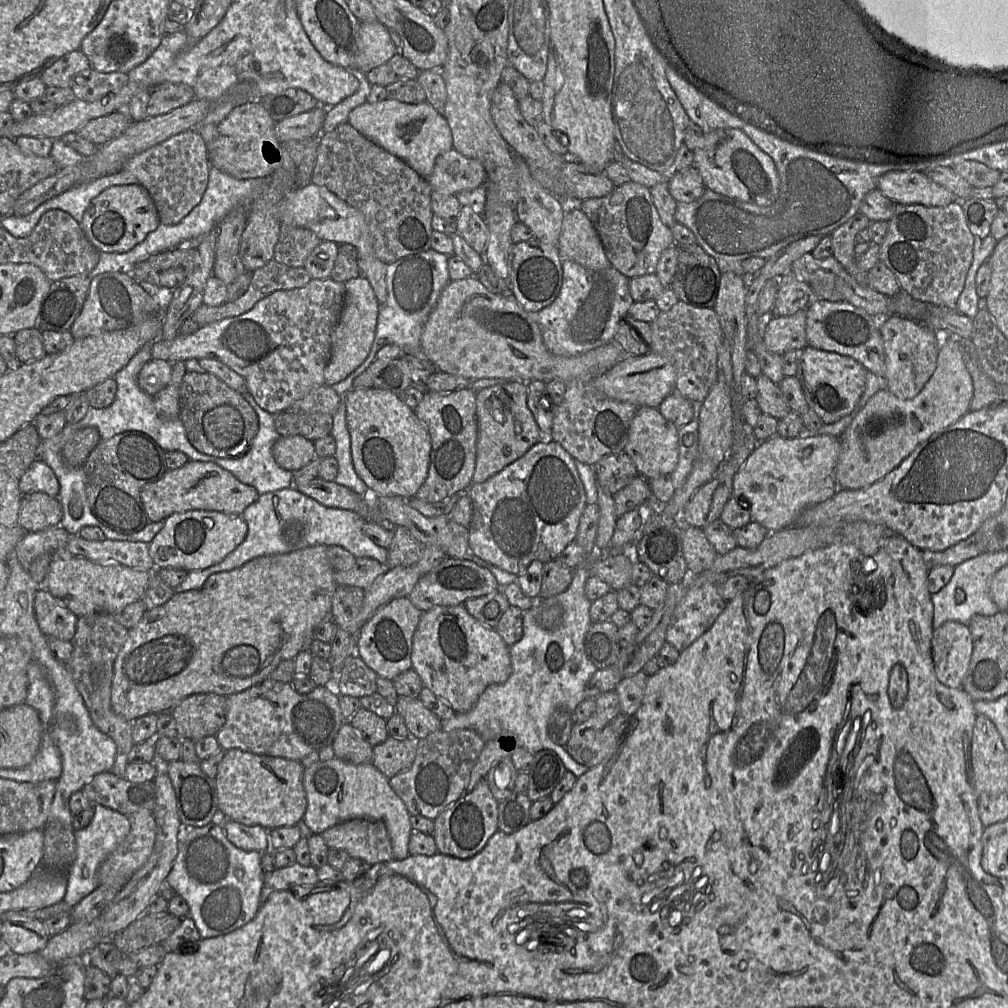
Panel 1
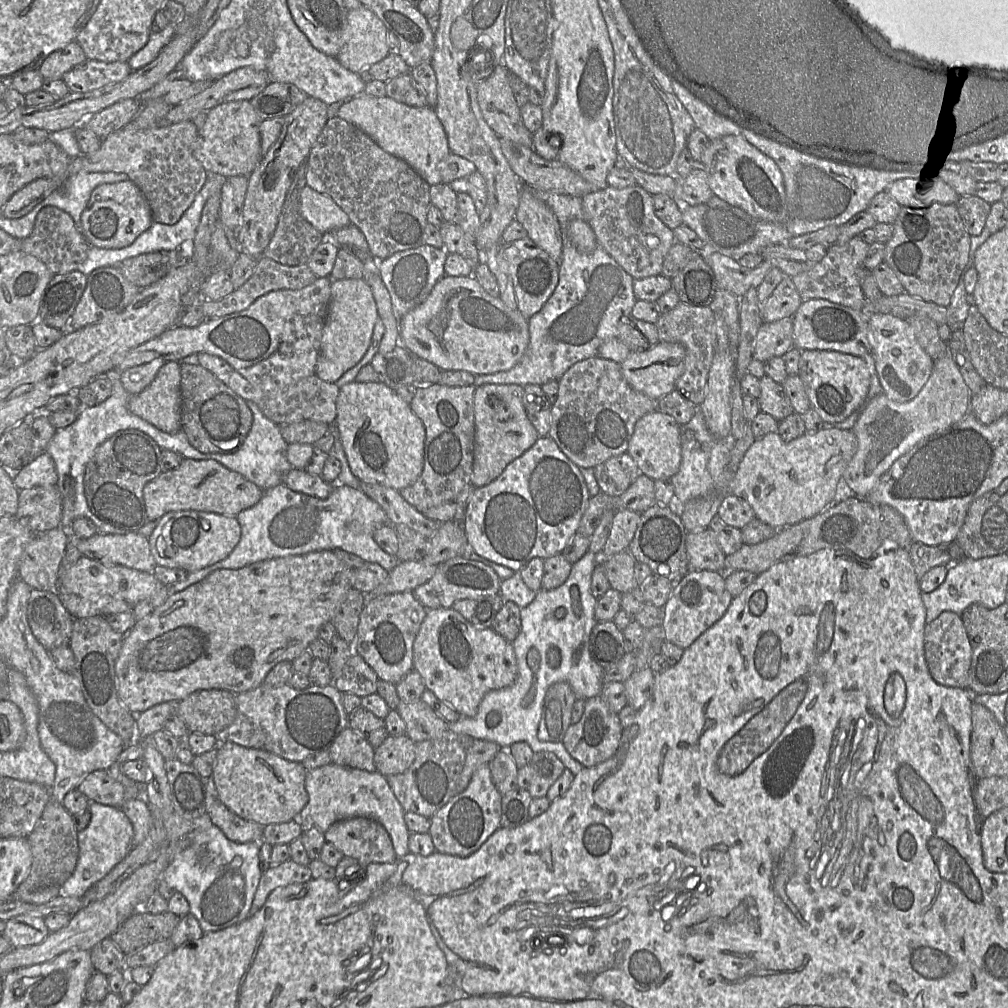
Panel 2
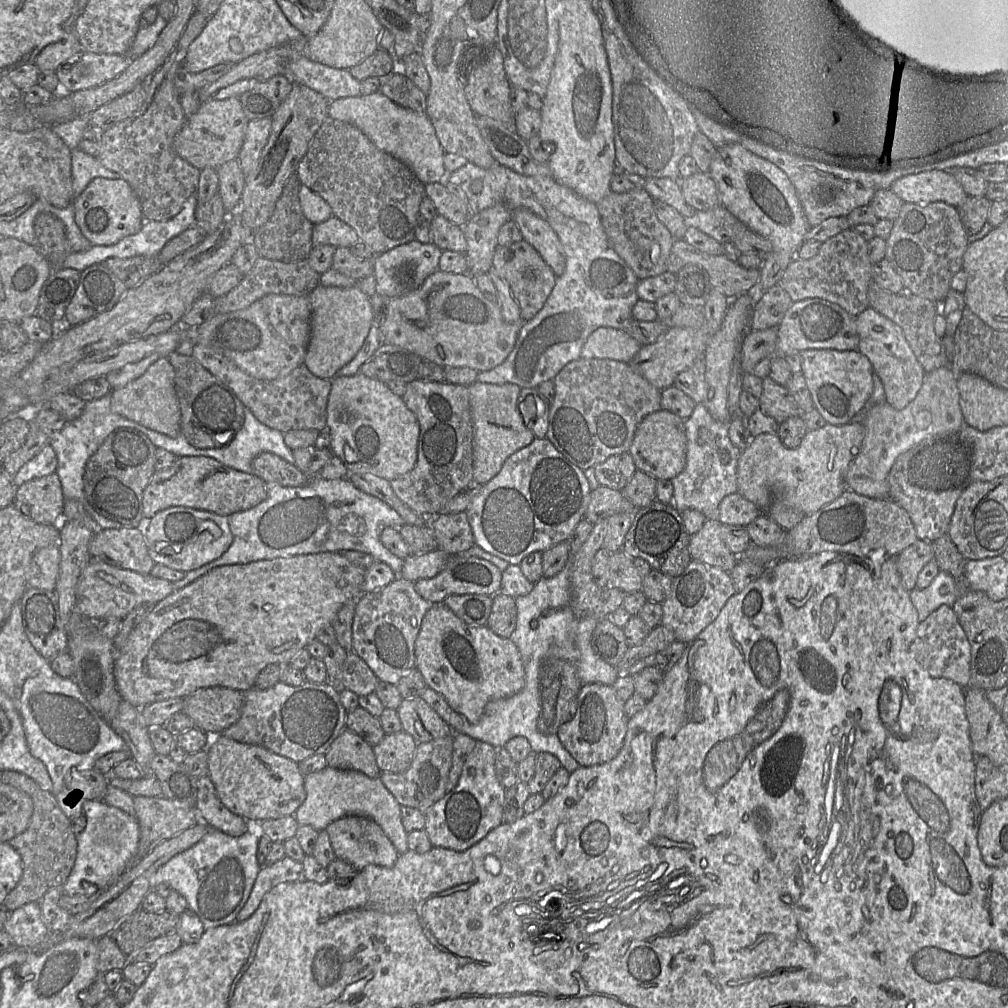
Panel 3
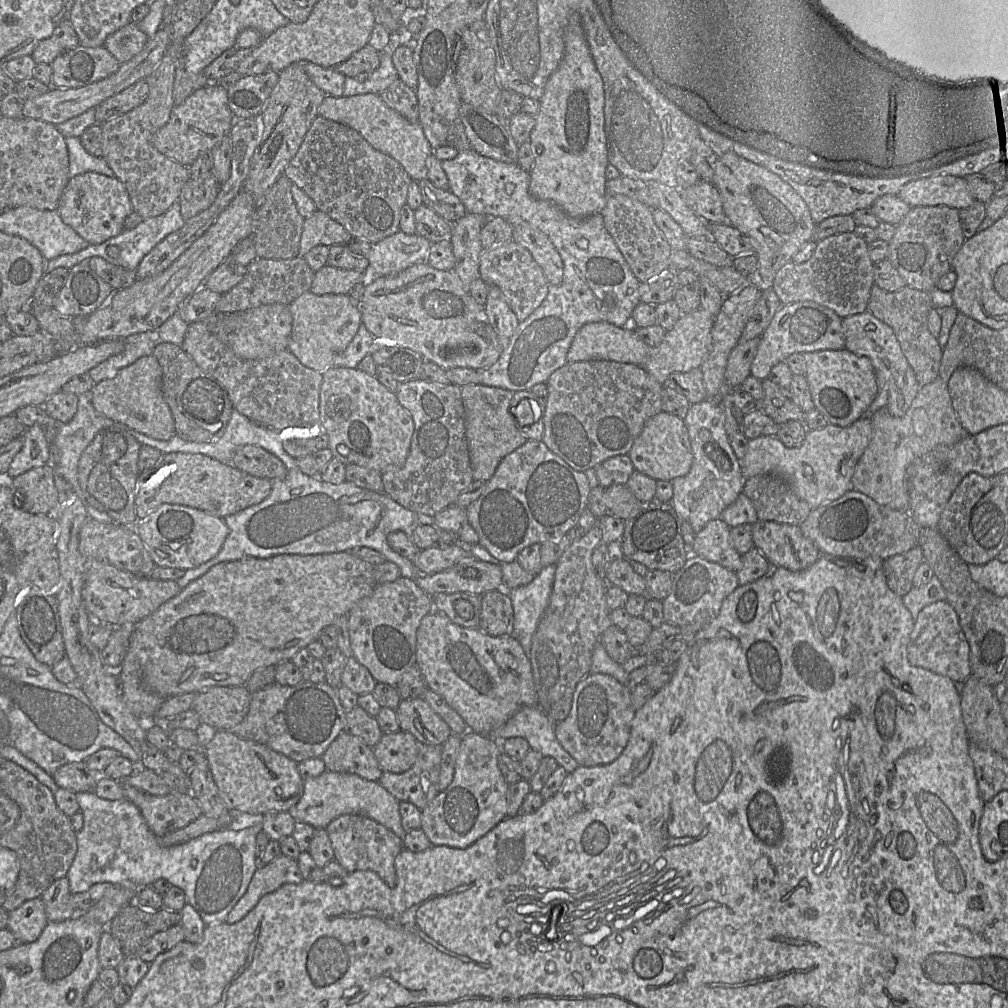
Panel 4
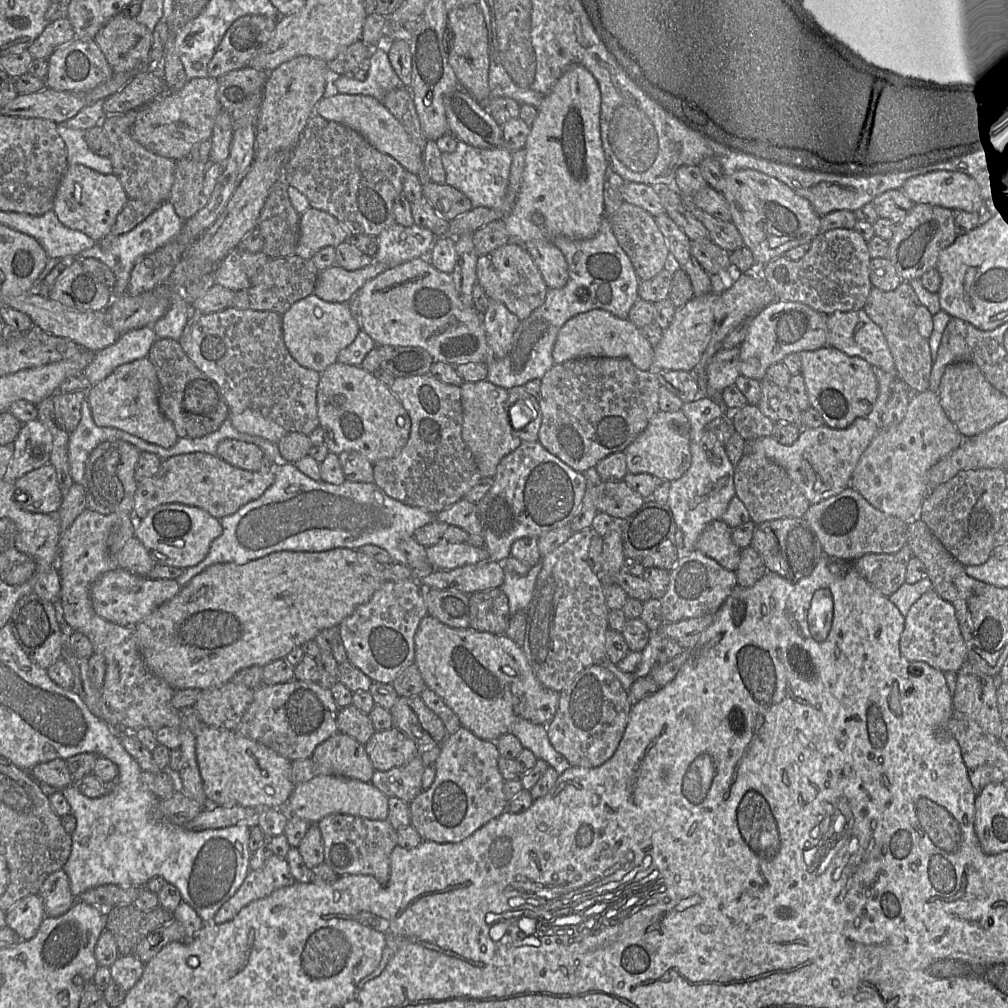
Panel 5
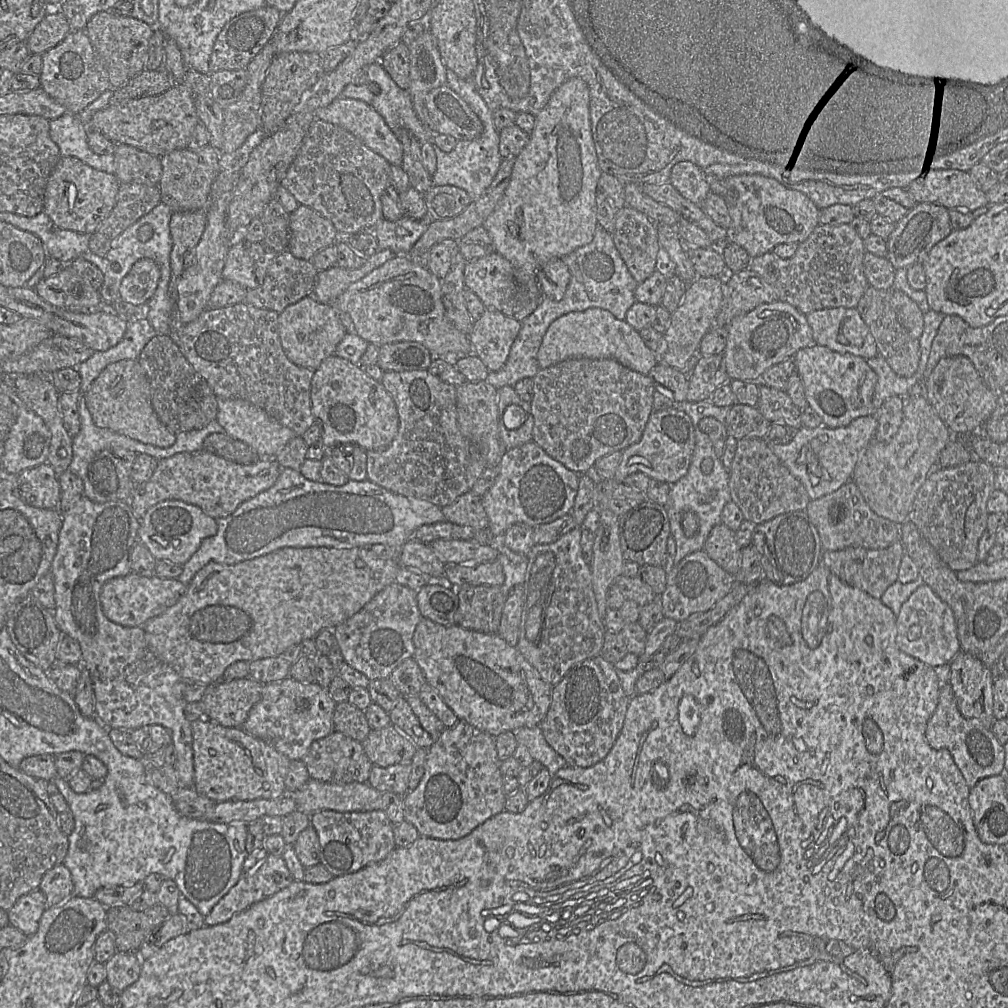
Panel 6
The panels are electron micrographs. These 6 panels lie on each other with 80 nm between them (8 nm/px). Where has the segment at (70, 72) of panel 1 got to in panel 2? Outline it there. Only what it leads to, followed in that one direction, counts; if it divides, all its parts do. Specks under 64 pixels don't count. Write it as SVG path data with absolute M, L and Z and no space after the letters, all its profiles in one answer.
M72 41L62 49L49 54L39 67L43 79L62 79L63 75L87 61L87 57L77 41Z

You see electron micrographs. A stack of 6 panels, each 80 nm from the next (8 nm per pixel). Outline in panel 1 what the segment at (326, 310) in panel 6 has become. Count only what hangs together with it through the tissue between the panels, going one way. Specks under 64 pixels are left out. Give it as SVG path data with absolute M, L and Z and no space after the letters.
M359 276L344 285L343 308L331 335L330 358L324 369L324 385L327 386L344 380L364 362L375 337L379 304L368 279Z

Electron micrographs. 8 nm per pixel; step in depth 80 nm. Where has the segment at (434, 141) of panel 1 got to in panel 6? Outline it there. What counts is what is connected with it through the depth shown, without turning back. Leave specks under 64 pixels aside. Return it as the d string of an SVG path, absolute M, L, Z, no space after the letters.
M342 96L316 111L316 119L339 126L357 137L365 146L385 158L391 165L401 166L403 148L384 118L367 103Z

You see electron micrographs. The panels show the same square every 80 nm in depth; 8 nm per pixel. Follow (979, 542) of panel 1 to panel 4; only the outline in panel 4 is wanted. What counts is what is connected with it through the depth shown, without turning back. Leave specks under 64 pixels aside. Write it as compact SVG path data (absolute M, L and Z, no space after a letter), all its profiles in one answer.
M919 545L885 559L883 568L889 588L901 597L906 595L914 587L914 575L923 561L924 555Z

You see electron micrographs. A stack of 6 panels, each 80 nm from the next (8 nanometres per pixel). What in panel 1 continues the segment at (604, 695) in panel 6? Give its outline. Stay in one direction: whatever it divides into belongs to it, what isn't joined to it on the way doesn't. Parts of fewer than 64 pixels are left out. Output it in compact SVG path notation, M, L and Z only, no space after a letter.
M594 713L587 720L574 723L565 748L576 762L590 768L602 763L615 753L620 737L616 736L610 722L601 720Z

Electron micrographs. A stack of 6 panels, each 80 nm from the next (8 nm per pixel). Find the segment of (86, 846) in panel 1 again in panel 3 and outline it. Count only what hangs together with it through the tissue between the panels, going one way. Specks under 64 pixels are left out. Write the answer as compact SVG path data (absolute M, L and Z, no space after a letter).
M84 800L83 814L87 824L82 832L76 835L77 856L74 866L63 885L63 893L74 896L91 894L95 889L105 890L115 883L127 870L135 866L134 858L140 841L140 826L135 816L106 804L103 800Z

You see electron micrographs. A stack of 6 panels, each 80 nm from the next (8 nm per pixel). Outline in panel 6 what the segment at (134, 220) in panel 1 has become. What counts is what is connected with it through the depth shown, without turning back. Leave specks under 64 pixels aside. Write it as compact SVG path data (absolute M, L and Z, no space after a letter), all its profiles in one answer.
M62 156L48 178L43 212L60 228L92 234L113 209L119 186L115 173L92 168L76 157Z

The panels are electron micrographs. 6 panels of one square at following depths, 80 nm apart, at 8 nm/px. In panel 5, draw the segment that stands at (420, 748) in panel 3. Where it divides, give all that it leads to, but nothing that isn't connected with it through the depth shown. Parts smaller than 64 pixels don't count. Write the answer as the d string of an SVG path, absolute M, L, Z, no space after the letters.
M421 750L406 765L388 771L376 770L371 783L388 798L399 798L410 803L422 789L424 764Z

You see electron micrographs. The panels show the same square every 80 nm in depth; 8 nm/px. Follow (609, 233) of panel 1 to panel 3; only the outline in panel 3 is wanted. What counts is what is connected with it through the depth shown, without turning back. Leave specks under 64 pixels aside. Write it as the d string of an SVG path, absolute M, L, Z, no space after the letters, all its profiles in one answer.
M645 189L626 193L610 191L596 203L596 208L611 247L639 280L658 276L667 271L667 261L675 239L657 219L654 199Z

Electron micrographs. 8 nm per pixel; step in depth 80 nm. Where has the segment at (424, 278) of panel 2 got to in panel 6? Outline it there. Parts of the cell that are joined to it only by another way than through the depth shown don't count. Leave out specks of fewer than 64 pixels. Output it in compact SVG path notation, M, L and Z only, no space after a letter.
M406 215L396 221L382 219L374 228L379 250L389 249L407 256L432 221L419 221Z

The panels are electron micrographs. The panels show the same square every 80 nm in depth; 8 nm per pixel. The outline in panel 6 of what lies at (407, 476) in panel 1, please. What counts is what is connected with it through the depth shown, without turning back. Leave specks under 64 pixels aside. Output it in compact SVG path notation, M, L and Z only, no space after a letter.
M332 355L322 361L311 380L311 411L320 427L320 439L325 448L354 443L365 451L387 448L399 428L396 405L382 384L353 364Z

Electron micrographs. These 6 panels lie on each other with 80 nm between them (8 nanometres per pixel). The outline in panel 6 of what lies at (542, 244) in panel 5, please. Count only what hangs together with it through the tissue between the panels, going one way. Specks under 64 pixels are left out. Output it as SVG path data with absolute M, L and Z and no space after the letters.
M562 258L547 262L538 271L538 284L542 297L561 301L571 279L568 266Z

